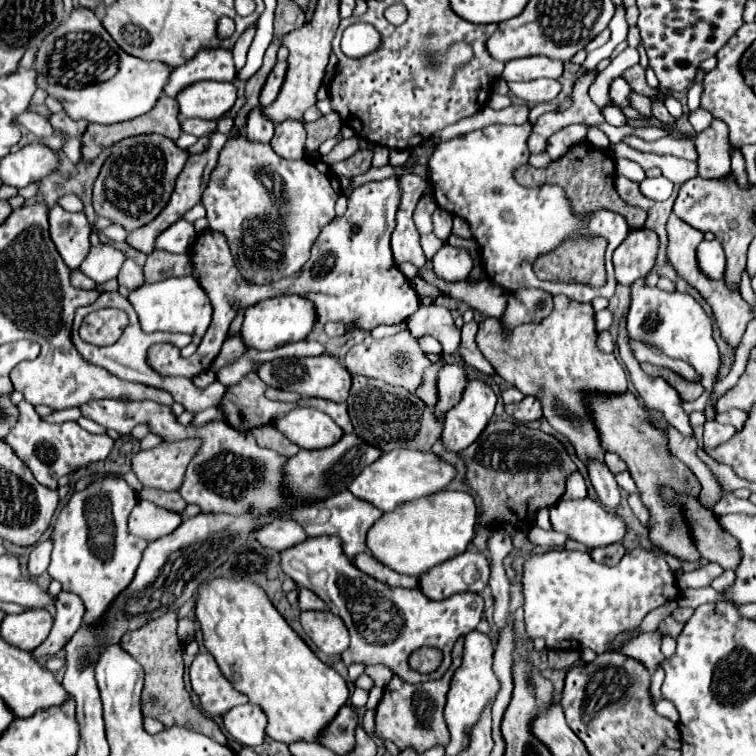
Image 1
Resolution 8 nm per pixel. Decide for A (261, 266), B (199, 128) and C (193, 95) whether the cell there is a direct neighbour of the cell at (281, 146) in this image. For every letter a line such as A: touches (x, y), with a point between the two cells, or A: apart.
A: touches (282, 156)
B: apart
C: apart

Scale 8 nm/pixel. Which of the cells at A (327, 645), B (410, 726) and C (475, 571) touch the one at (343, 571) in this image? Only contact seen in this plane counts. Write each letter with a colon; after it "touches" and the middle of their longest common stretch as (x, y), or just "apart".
A: touches (345, 626)
B: touches (435, 679)
C: touches (444, 598)

